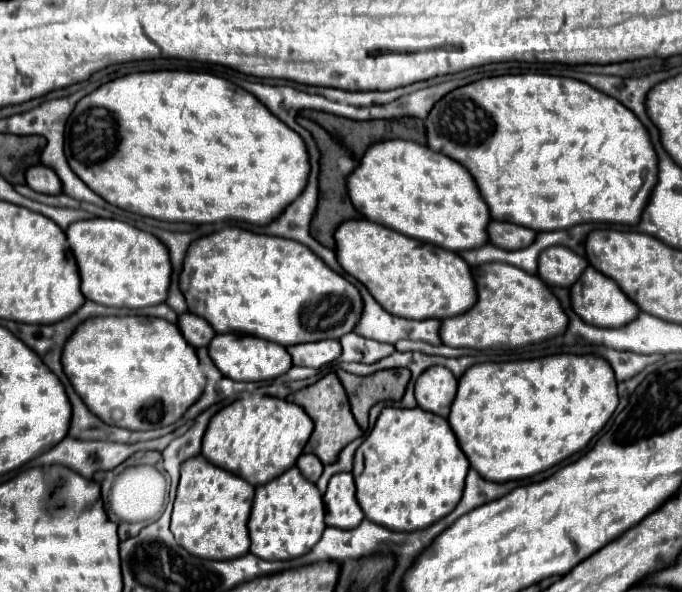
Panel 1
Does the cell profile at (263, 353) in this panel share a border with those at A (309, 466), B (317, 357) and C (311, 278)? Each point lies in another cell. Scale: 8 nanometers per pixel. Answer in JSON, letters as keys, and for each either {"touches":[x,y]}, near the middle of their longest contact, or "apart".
{"A":"apart","B":{"touches":[289,355]},"C":{"touches":[253,335]}}

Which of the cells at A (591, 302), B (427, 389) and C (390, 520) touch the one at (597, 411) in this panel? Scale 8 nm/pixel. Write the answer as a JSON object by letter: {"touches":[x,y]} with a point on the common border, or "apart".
{"A":"apart","B":{"touches":[453,398]},"C":{"touches":[457,442]}}

